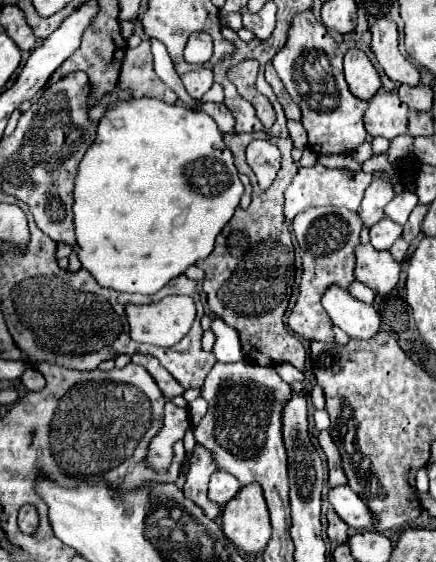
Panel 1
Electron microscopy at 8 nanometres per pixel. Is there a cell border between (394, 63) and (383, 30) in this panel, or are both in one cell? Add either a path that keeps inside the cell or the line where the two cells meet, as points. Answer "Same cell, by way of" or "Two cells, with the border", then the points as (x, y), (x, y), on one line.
Same cell, by way of (386, 44)

